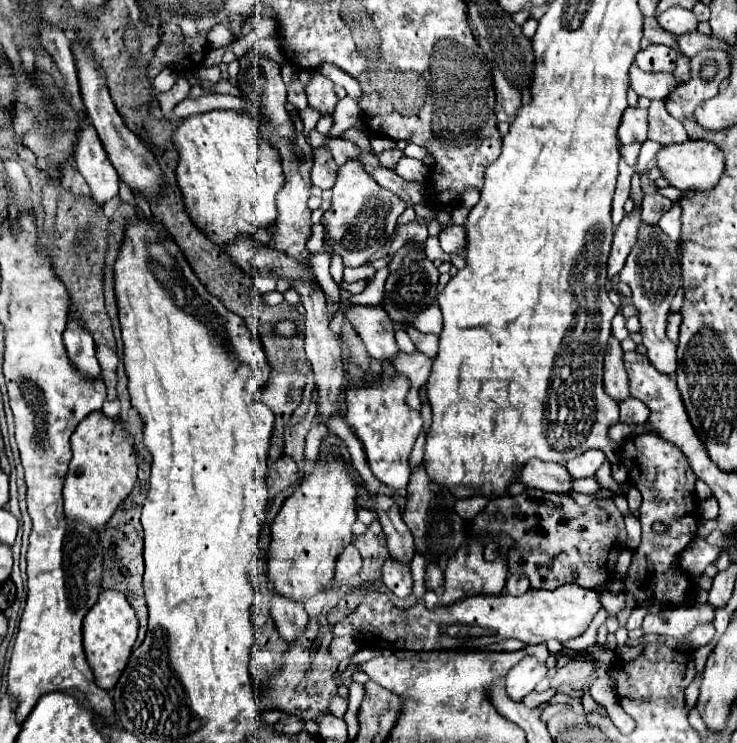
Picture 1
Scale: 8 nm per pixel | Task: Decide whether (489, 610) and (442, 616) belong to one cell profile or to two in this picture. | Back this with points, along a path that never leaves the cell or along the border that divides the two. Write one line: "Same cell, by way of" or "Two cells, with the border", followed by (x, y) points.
Same cell, by way of (466, 617)

